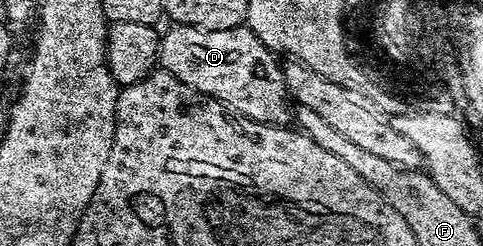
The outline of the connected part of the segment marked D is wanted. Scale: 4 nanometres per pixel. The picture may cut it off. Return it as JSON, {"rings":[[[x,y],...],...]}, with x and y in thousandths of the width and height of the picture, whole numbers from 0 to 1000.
{"rings":[[[354,102],[329,167],[327,268],[408,378],[462,423],[472,451],[534,500],[586,508],[598,484],[598,390],[571,228],[505,102],[482,118],[408,118]]]}

